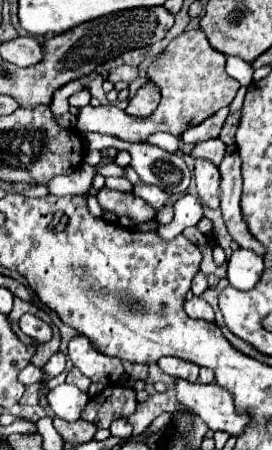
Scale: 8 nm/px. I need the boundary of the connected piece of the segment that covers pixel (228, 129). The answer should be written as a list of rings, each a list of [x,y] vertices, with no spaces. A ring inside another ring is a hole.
[[[237,113],[237,115],[229,115],[229,119],[227,119],[225,125],[223,125],[223,131],[221,131],[219,139],[225,141],[227,145],[233,145],[233,135],[235,135],[235,129],[237,129],[237,123],[239,123],[239,117],[241,117],[241,113]]]

